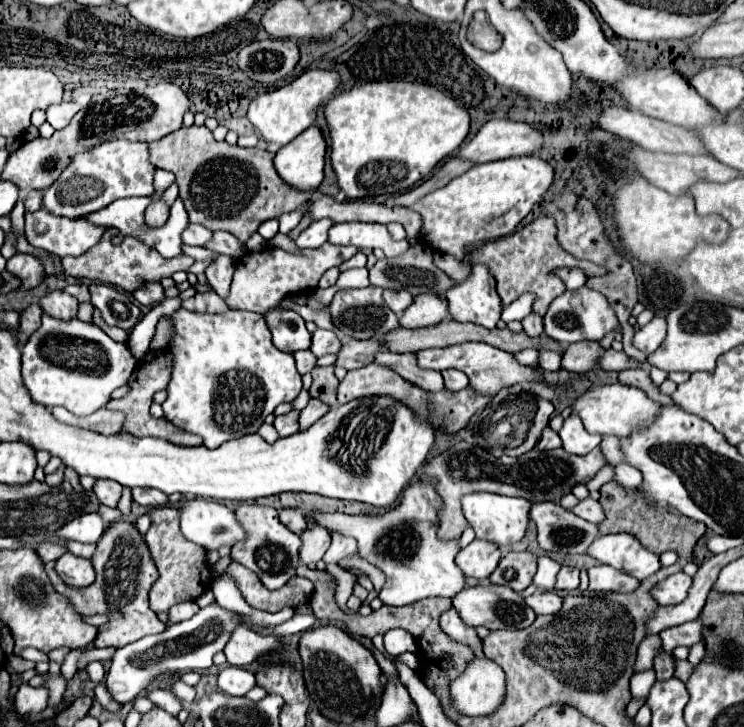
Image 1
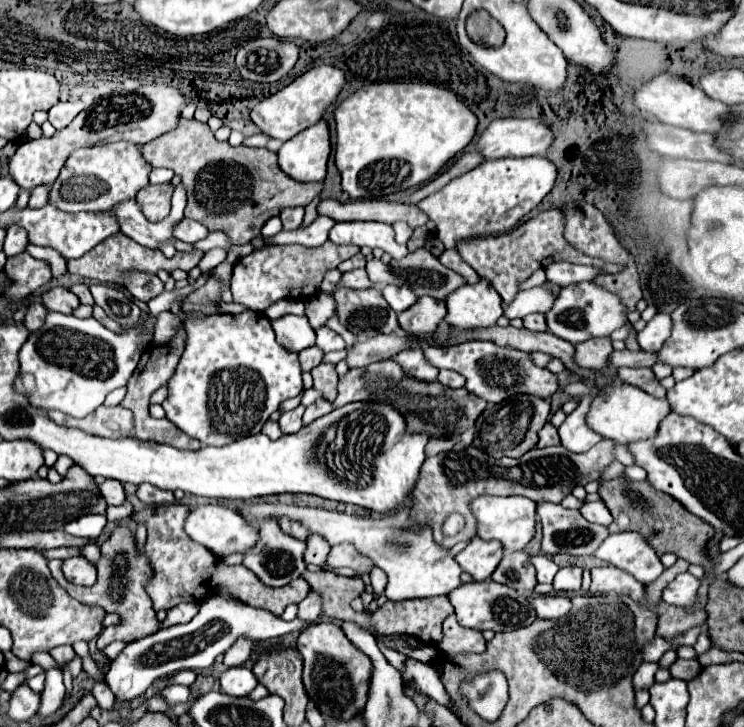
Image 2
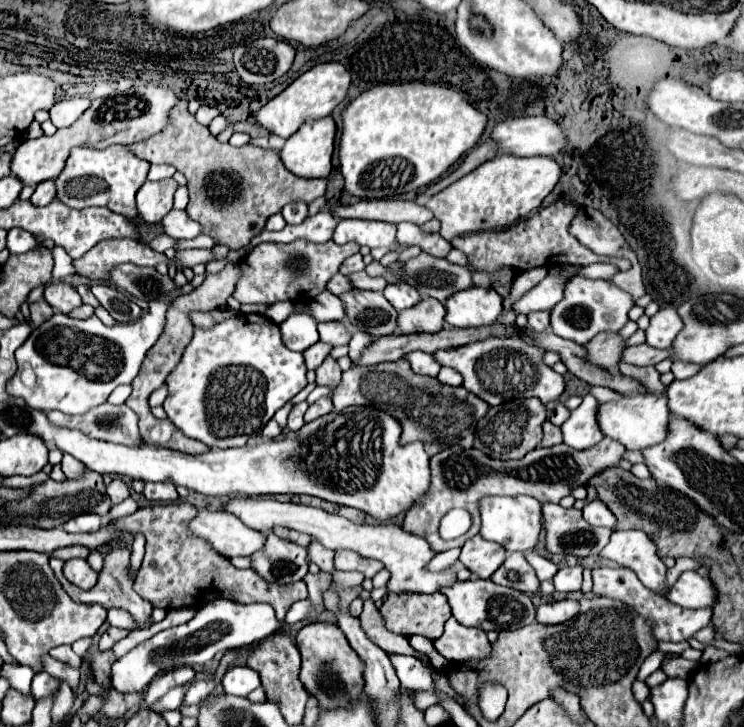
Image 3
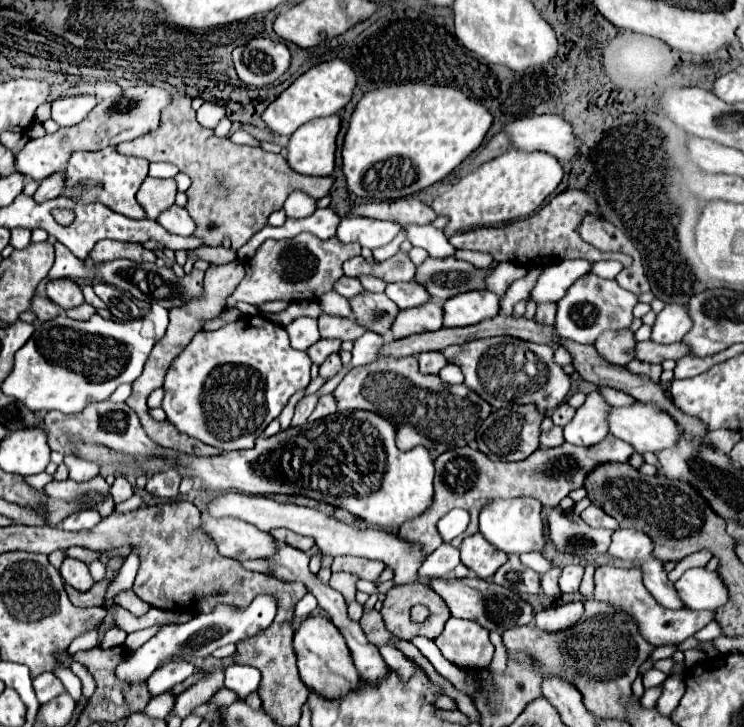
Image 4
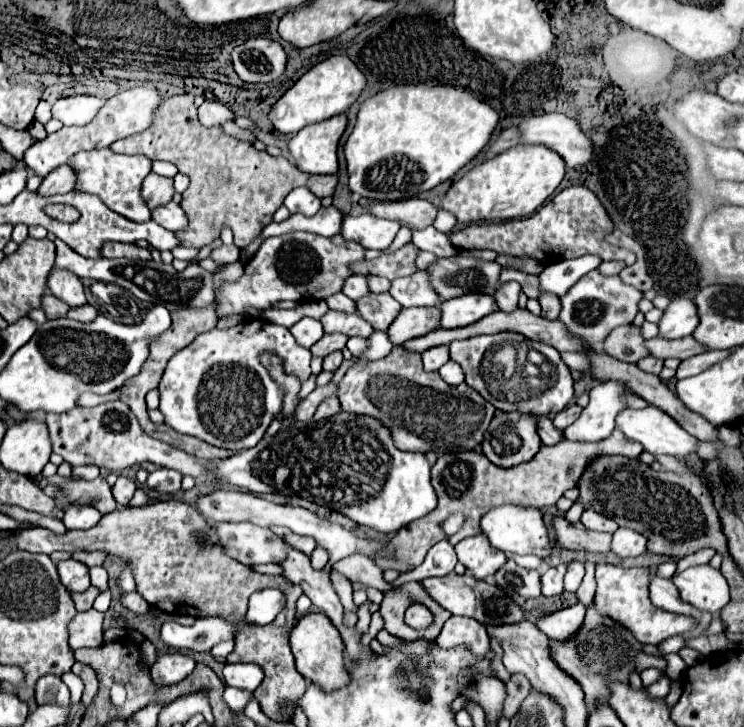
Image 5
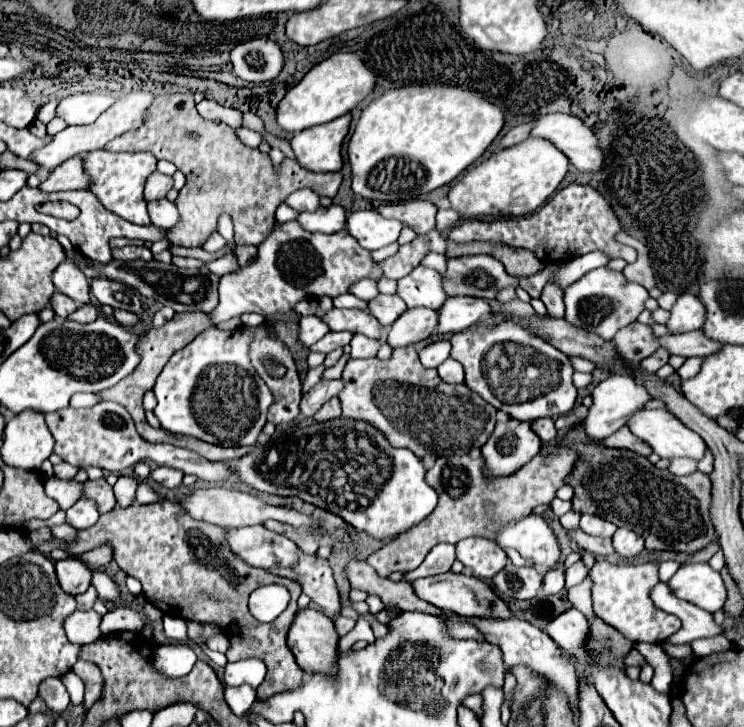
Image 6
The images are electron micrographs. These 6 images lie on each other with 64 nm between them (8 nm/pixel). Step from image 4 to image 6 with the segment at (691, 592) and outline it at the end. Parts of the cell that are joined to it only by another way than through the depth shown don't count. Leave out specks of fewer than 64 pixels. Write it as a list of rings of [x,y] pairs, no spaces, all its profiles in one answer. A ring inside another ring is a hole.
[[[708,562],[682,564],[668,580],[668,588],[680,600],[692,602],[708,612],[716,612],[726,602],[726,588],[720,572],[712,570]]]

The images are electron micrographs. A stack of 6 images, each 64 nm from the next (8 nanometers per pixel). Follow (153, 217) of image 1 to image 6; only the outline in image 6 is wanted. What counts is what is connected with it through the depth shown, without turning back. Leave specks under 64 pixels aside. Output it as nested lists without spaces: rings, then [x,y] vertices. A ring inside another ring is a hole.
[[[152,172],[146,180],[146,188],[144,188],[144,198],[146,200],[156,200],[156,198],[164,198],[166,192],[172,188],[172,176],[160,174],[160,172]]]

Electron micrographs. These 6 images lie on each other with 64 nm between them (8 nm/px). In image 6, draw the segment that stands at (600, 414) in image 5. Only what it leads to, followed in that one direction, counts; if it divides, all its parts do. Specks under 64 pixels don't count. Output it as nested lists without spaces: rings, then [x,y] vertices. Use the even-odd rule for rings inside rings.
[[[628,374],[608,376],[604,382],[600,382],[594,388],[592,398],[594,398],[594,404],[590,406],[590,412],[582,424],[586,428],[586,434],[592,438],[598,438],[598,440],[604,440],[610,434],[614,434],[618,428],[622,428],[628,422],[628,416],[632,416],[632,412],[640,412],[646,406],[646,402],[652,400],[652,396],[648,396],[646,388],[642,384],[636,384],[636,380],[632,380],[632,376],[628,376]]]

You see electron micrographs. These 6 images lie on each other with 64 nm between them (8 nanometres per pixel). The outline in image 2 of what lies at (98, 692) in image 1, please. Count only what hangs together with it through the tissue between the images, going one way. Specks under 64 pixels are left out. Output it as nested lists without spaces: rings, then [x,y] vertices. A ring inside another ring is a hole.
[[[97,681],[91,691],[96,698],[100,708],[111,710],[115,703],[115,697],[110,693],[110,689],[104,681]]]

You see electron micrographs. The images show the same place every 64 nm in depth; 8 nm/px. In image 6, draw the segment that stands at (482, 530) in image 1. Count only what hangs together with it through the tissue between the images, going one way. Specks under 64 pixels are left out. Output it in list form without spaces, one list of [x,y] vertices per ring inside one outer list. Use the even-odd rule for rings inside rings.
[[[530,514],[516,524],[502,526],[498,540],[502,548],[516,548],[522,558],[532,560],[534,568],[542,574],[556,568],[560,558],[560,544],[552,528],[544,522],[542,516]]]

